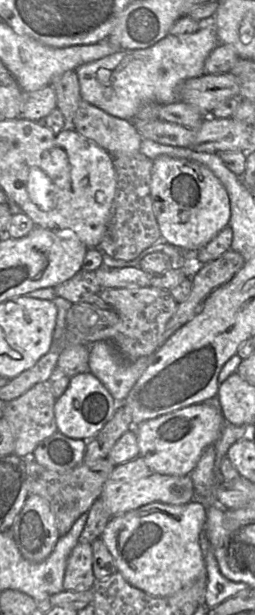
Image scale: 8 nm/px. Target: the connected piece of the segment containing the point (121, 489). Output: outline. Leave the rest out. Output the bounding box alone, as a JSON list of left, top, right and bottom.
[100,456,194,517]

